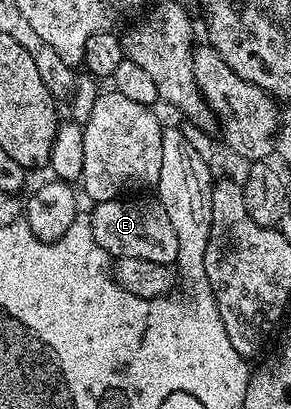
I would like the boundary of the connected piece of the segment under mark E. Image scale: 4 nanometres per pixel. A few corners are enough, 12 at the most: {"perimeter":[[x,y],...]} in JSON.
{"perimeter":[[156,198],[99,201],[87,219],[113,258],[176,265]]}

